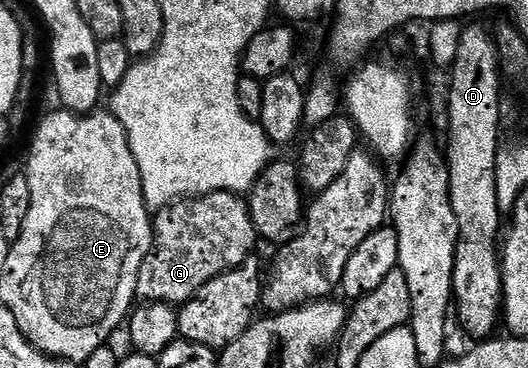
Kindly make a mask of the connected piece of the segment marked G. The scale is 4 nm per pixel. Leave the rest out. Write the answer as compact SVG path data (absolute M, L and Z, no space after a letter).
M230 190L182 198L156 211L153 218L153 253L145 262L137 298L146 303L184 304L215 276L243 265L259 243L248 201Z

